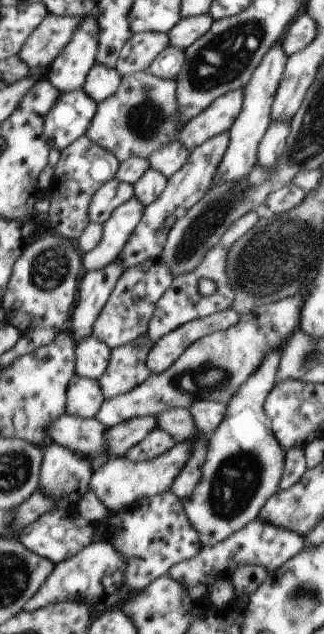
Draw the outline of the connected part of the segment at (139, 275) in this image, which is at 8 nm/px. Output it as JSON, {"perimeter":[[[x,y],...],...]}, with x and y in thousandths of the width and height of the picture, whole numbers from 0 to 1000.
{"perimeter":[[[494,405],[392,423],[373,432],[355,456],[343,461],[330,478],[287,511],[287,530],[318,536],[343,552],[414,541],[417,536],[451,528],[481,479],[528,453],[534,442],[528,423],[515,423],[515,416],[503,416]]]}

